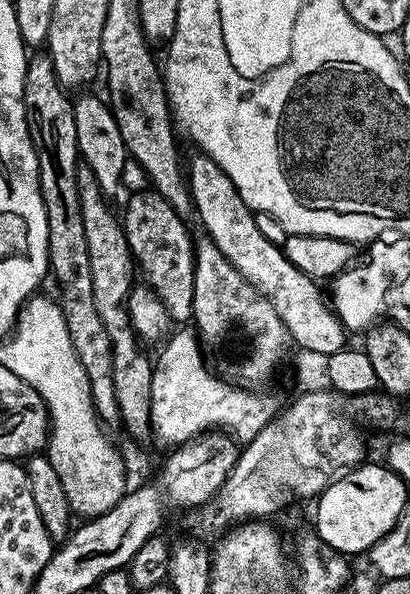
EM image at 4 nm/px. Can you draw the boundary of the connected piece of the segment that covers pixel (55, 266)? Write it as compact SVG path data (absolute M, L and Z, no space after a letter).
M37 52L25 63L25 87L23 104L29 135L35 148L39 168L39 188L43 196L43 208L47 210L47 240L49 241L49 268L52 281L57 281L61 293L59 305L67 332L71 332L71 344L91 388L91 400L98 418L106 427L117 426L121 420L119 400L115 398L113 379L113 349L111 336L103 328L103 319L95 308L95 291L91 285L91 256L87 252L87 236L83 232L83 212L79 208L79 184L77 168L79 155L75 140L75 116L70 95L55 76L55 64L48 53Z

